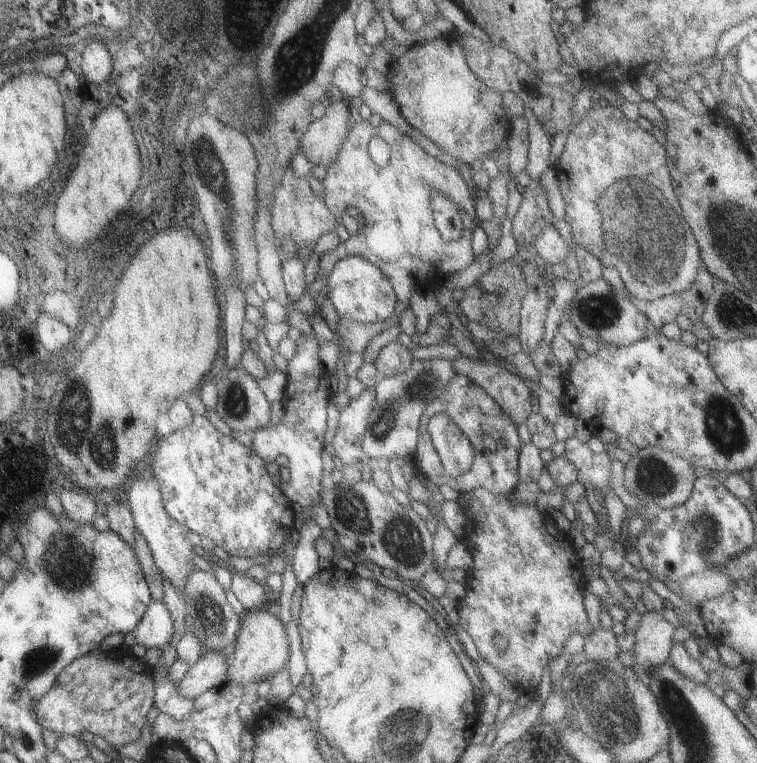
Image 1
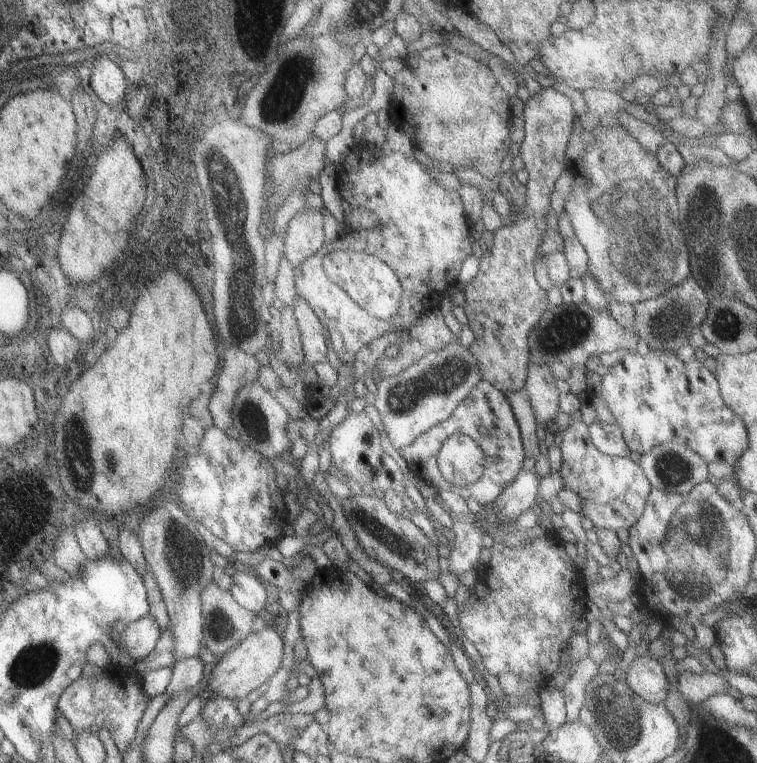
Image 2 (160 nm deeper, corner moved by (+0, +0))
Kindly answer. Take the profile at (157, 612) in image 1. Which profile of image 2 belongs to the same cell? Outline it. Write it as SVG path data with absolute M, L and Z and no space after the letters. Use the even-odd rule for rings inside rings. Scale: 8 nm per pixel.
M147 614L124 626L116 647L136 661L151 652L159 637L158 624Z

